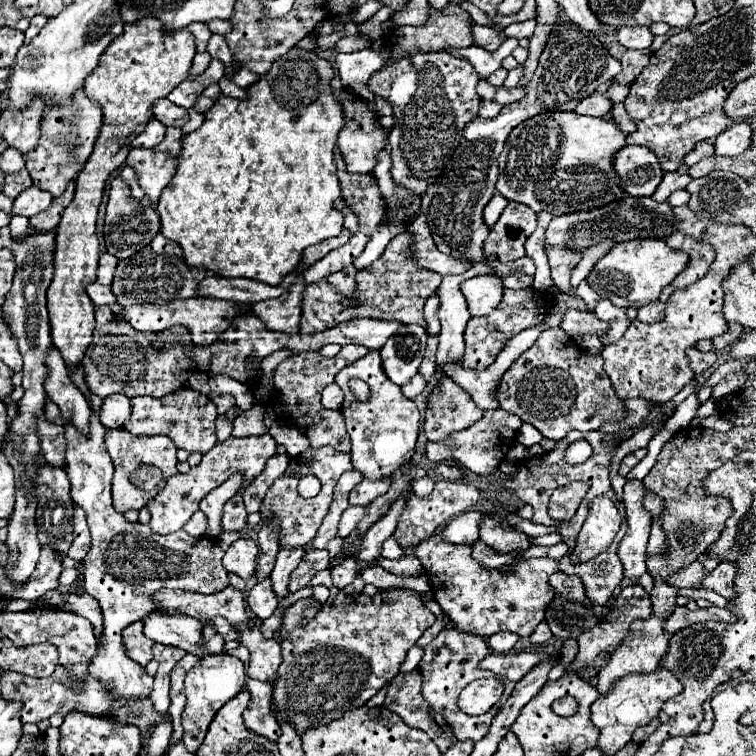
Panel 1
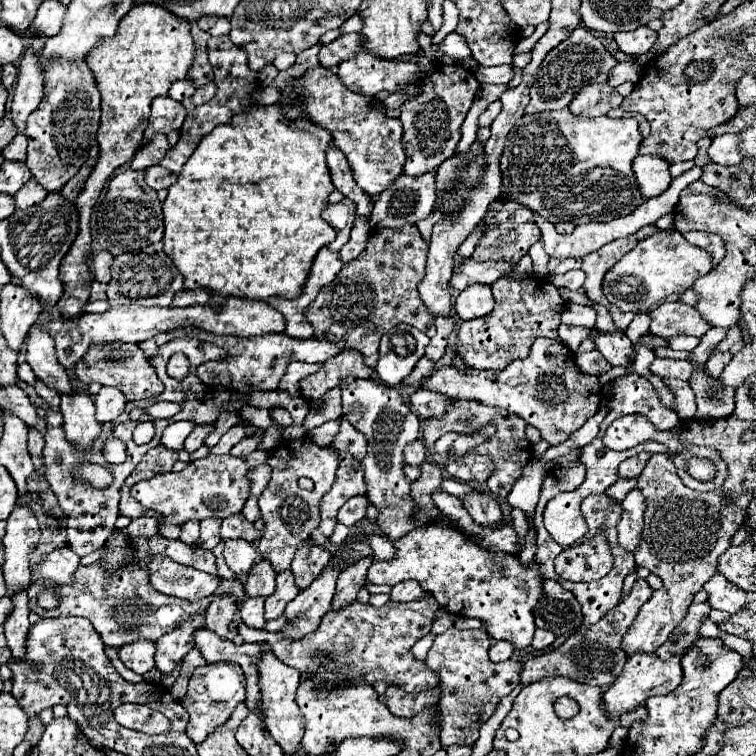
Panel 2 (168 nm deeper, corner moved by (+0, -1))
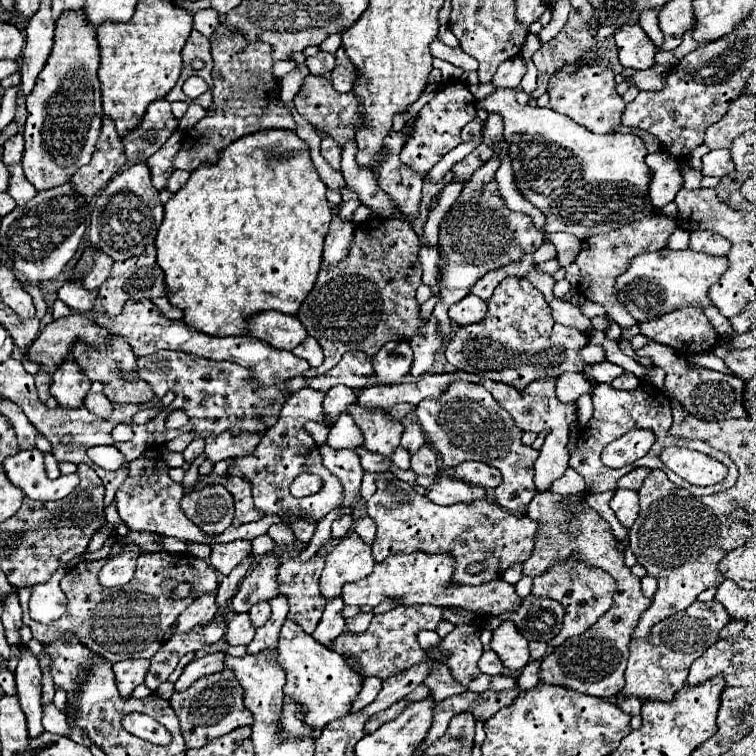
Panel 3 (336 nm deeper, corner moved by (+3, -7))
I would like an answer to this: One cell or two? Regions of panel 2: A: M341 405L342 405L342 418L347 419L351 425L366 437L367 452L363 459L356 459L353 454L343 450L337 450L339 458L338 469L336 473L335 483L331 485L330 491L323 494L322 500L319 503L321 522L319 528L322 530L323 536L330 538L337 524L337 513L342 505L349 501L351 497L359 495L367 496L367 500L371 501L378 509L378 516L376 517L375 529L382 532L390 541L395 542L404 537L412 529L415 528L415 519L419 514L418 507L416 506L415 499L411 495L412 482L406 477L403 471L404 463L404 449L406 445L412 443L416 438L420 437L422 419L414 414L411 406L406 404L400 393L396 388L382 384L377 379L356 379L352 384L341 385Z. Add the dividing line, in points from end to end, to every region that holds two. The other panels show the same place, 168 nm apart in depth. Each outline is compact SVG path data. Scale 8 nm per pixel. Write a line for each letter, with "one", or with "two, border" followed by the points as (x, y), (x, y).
A: two, border (361, 460), (360, 464), (364, 475), (366, 495)

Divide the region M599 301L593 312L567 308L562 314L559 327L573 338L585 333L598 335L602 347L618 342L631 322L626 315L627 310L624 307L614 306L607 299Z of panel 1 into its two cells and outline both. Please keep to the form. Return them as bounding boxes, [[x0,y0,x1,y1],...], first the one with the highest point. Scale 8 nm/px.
[[593,299,631,347],[559,308,607,338]]

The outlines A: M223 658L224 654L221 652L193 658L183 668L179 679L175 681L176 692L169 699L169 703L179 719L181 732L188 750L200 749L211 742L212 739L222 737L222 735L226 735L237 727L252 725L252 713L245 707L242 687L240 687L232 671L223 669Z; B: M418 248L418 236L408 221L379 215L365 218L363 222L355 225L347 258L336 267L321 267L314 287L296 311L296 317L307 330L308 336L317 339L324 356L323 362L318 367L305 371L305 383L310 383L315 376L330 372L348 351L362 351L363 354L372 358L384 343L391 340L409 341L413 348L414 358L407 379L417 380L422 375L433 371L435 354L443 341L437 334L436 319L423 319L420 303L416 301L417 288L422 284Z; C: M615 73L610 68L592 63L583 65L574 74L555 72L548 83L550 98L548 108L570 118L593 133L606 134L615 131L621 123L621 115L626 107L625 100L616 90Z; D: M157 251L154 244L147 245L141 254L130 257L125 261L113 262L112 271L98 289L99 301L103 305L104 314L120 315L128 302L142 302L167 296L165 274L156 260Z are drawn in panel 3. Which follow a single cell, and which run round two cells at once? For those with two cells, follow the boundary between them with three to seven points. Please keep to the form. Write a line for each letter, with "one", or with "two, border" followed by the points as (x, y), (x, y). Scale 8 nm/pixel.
A: two, border (222, 669), (197, 678), (184, 690), (176, 692)
B: two, border (428, 320), (419, 331), (409, 341)
C: one
D: one

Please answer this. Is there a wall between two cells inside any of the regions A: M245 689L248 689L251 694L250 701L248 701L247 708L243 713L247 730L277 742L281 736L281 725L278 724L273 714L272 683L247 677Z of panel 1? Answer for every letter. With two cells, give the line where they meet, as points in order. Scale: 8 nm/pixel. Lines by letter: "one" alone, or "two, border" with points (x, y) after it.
A: one

